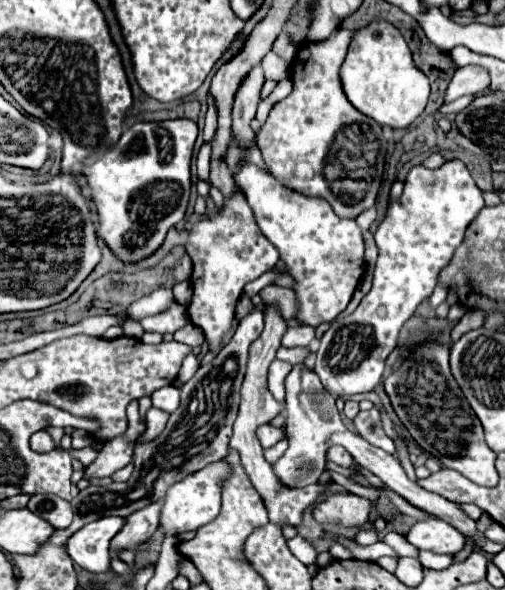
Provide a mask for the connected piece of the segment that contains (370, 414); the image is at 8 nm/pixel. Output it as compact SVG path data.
M372 408L368 412L358 412L358 416L354 418L354 426L356 426L358 434L364 440L368 440L370 444L382 448L388 454L394 454L394 442L382 430L378 408Z

